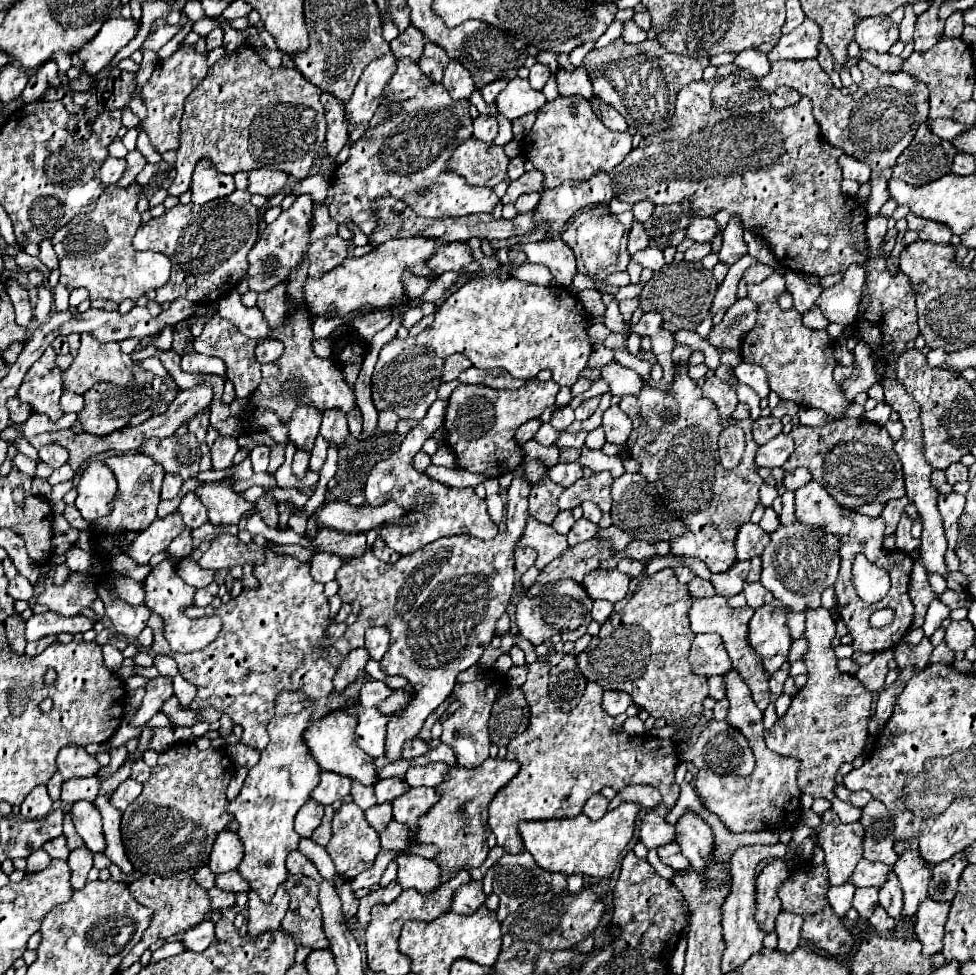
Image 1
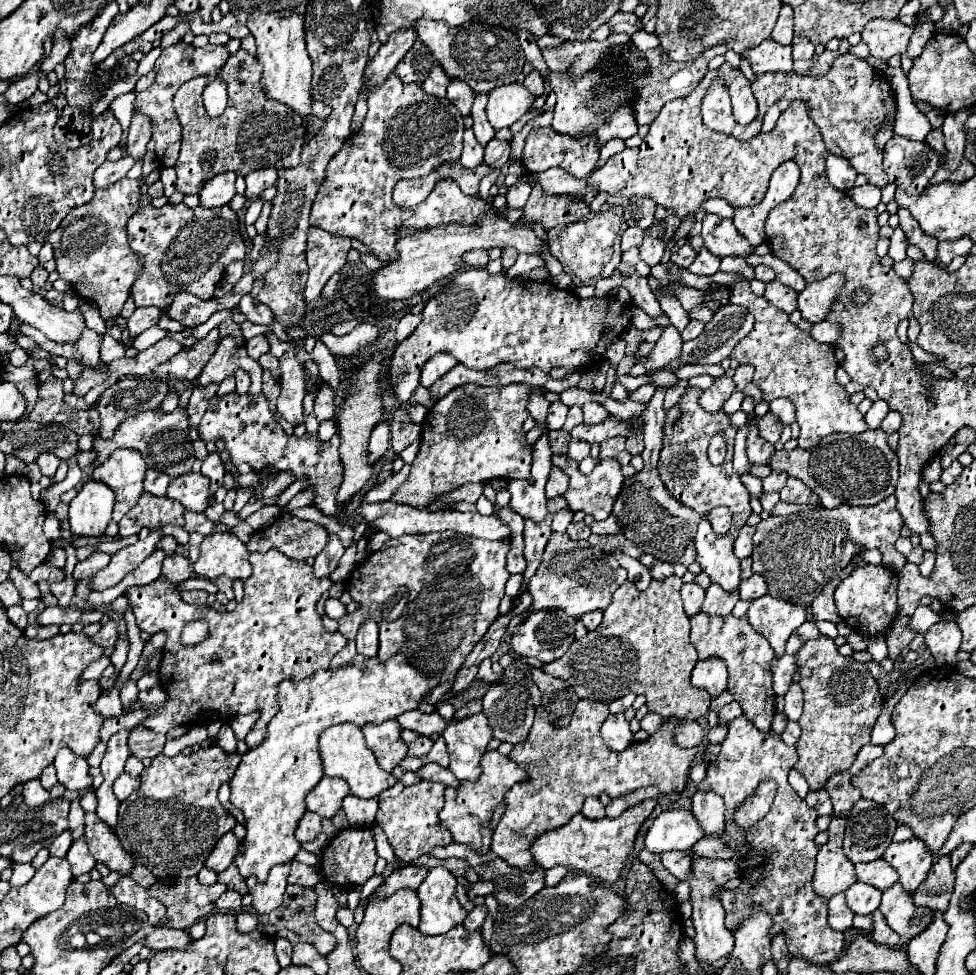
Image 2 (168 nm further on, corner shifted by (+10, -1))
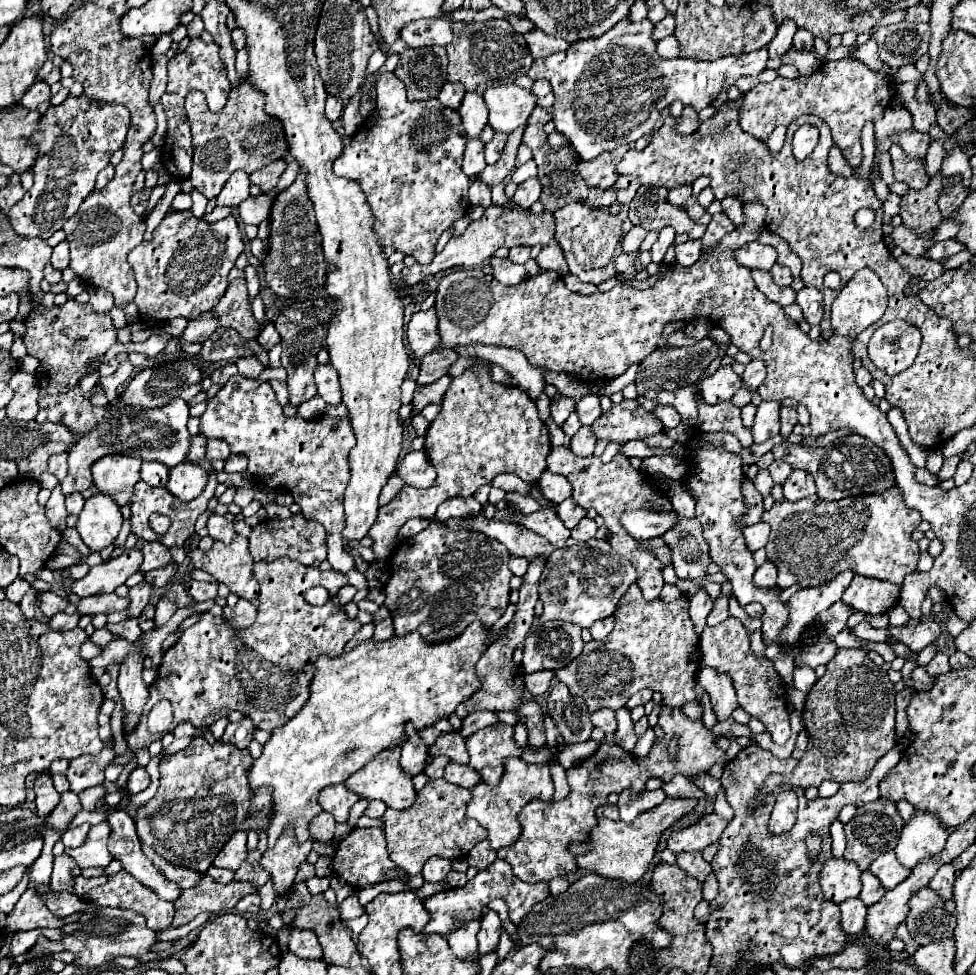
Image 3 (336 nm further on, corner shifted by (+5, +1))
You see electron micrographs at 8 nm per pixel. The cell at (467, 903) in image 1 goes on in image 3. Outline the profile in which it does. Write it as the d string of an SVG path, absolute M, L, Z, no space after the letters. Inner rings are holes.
M488 911L482 917L482 927L478 933L478 941L480 941L480 953L492 953L498 947L500 941L500 929L502 929L502 921L498 917L496 911Z

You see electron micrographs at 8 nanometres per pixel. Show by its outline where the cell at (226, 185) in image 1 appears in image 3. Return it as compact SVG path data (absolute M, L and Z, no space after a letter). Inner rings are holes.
M244 171L232 173L232 177L226 181L224 189L218 195L220 207L238 207L244 199L250 197L250 179Z

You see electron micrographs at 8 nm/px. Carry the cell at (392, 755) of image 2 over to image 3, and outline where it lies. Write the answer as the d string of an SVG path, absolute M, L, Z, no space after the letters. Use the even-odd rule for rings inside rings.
M406 725L406 733L408 733L408 739L402 743L402 759L400 759L400 765L406 773L410 775L418 775L424 771L424 767L428 765L428 761L432 759L430 755L430 747L422 741L422 737Z

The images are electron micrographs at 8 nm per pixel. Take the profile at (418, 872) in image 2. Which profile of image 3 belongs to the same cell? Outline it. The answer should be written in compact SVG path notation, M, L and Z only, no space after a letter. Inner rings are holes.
M430 857L422 869L426 881L444 881L446 875L452 871L452 861L442 857Z

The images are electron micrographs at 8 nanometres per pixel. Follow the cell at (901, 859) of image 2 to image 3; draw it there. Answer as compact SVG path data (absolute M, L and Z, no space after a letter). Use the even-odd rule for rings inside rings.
M914 811L900 833L900 841L894 849L896 857L904 867L912 869L918 861L940 853L948 835L950 829L934 813Z

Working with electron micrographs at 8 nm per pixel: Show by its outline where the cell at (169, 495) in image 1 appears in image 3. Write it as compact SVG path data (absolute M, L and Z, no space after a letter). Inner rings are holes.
M142 463L140 477L152 487L164 487L168 481L168 467L164 463Z

